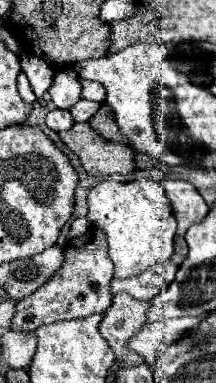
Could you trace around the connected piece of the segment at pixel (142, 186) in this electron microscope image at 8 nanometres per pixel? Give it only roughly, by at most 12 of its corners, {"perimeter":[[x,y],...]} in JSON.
{"perimeter":[[98,182],[86,218],[106,234],[114,278],[174,254],[160,182]]}

